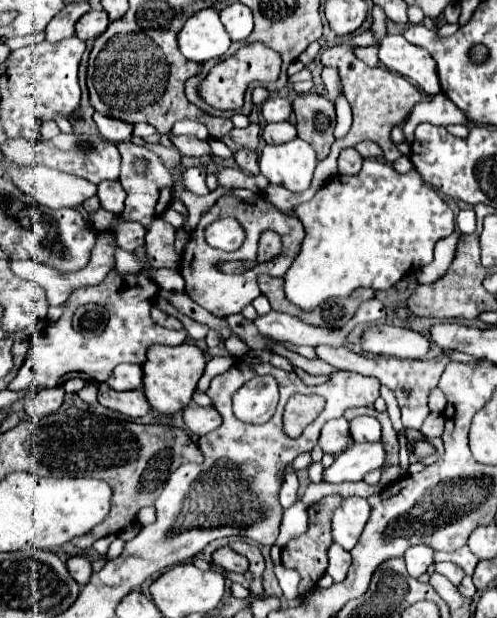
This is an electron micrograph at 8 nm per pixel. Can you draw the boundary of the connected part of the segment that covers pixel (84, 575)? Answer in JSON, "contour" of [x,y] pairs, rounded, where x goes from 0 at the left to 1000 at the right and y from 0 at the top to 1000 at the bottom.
{"contour":[[[167,898],[139,901],[135,905],[135,921],[159,947],[179,943],[179,937],[183,937],[183,908],[175,901],[167,901]]]}

